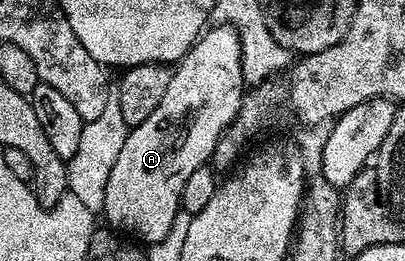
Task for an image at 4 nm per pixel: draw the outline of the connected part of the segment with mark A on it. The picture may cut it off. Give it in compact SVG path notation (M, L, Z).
M214 26L203 31L185 58L179 60L173 69L172 82L168 82L168 90L164 93L160 106L156 106L155 112L145 122L140 122L140 126L129 129L126 133L124 146L108 176L101 211L101 215L106 216L105 223L111 229L131 237L139 236L134 238L146 240L147 245L161 242L170 233L174 219L180 213L184 182L188 182L191 174L213 157L216 142L240 110L244 99L242 87L241 39L237 30L231 26Z

